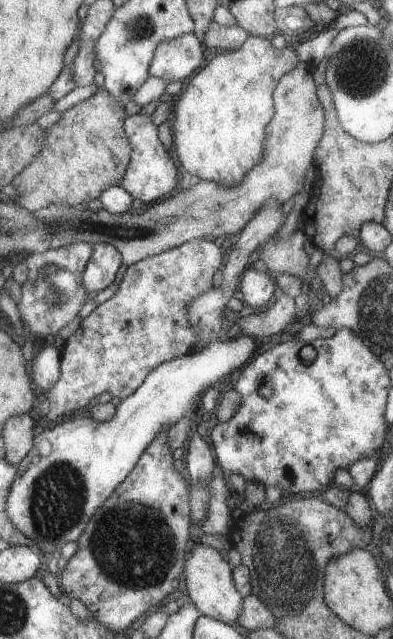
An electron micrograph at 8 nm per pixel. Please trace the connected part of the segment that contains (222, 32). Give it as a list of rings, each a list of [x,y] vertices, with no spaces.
[[[213,21],[207,32],[201,36],[207,48],[214,52],[228,52],[239,49],[250,36],[241,26],[222,26]]]

